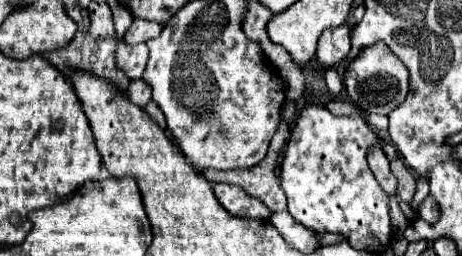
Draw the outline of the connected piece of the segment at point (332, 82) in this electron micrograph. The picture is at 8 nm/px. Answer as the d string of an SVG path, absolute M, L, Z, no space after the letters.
M331 67L327 73L325 73L325 81L327 81L327 87L331 93L339 93L341 89L341 79L339 79L339 67Z

